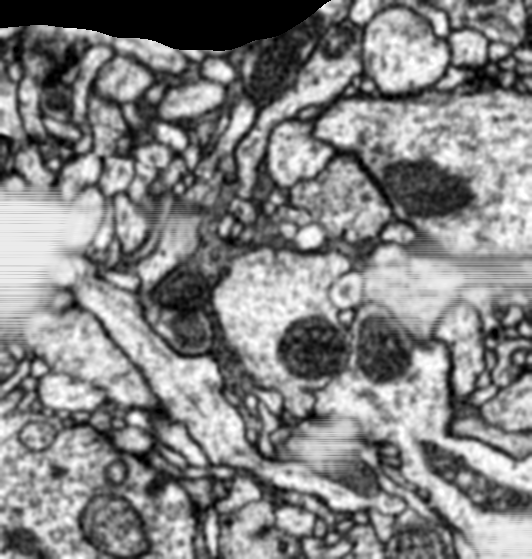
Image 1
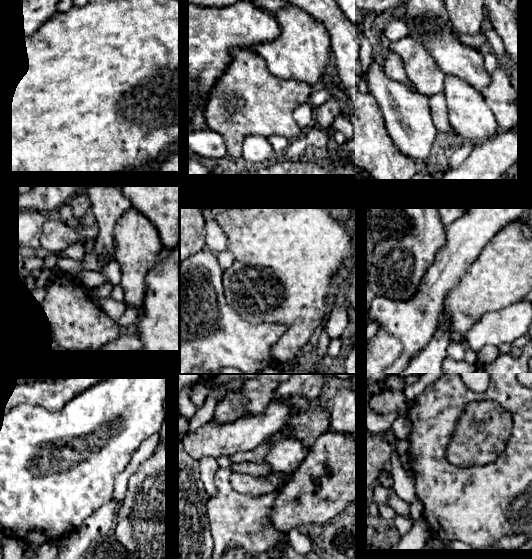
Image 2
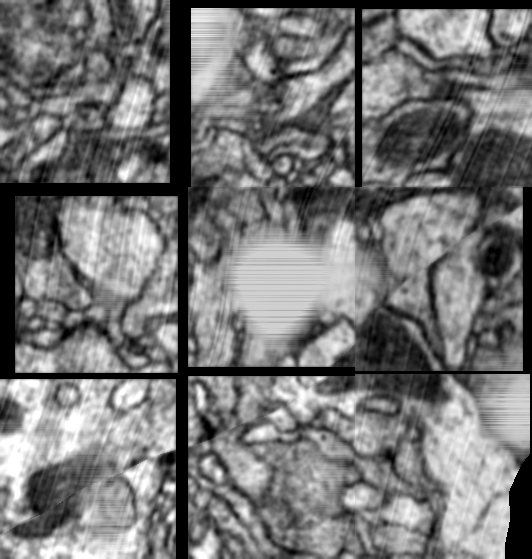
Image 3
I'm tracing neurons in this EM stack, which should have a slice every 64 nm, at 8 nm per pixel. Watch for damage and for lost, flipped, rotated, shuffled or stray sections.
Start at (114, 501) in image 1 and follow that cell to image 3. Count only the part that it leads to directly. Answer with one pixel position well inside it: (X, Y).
(115, 501)

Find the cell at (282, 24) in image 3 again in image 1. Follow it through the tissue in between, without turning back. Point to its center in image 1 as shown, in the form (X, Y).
(218, 69)

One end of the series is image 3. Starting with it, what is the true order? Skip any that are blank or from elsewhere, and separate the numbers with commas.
3, 2, 1

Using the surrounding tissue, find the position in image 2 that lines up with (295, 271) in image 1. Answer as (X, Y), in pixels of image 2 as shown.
(270, 216)

